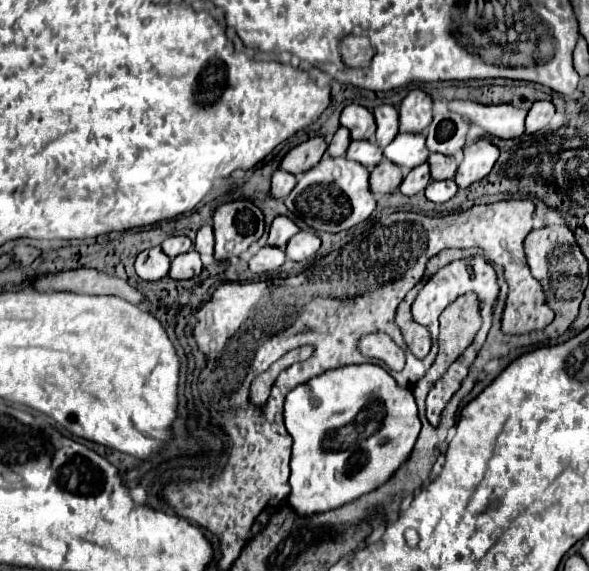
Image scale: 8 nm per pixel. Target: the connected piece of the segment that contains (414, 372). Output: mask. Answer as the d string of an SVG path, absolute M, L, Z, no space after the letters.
M439 331L432 333L432 346L429 354L424 359L418 359L414 354L410 354L410 350L406 348L406 368L402 372L392 372L392 376L396 378L396 382L400 386L410 388L414 382L418 382L428 368L432 366L438 353L438 335Z

